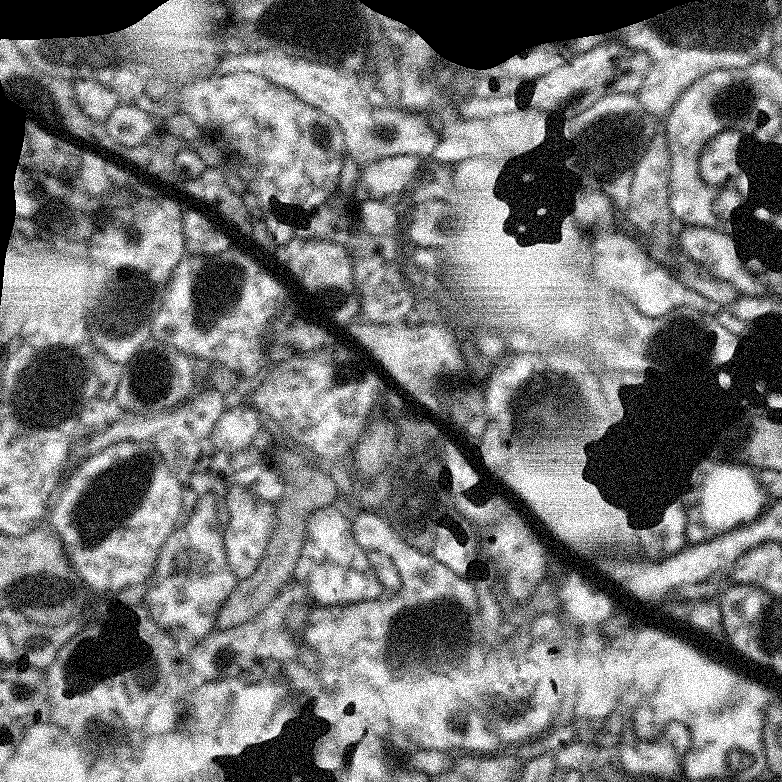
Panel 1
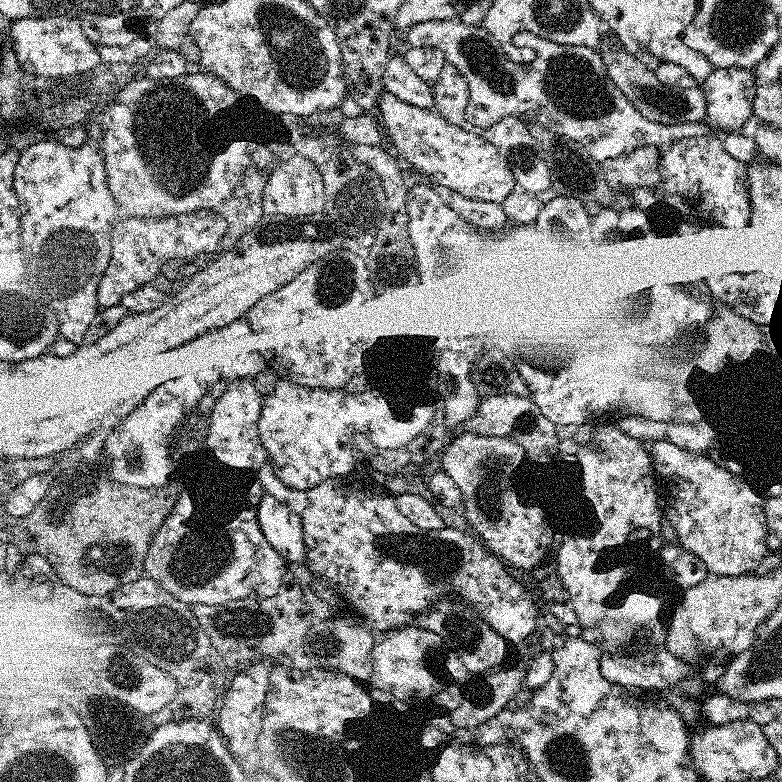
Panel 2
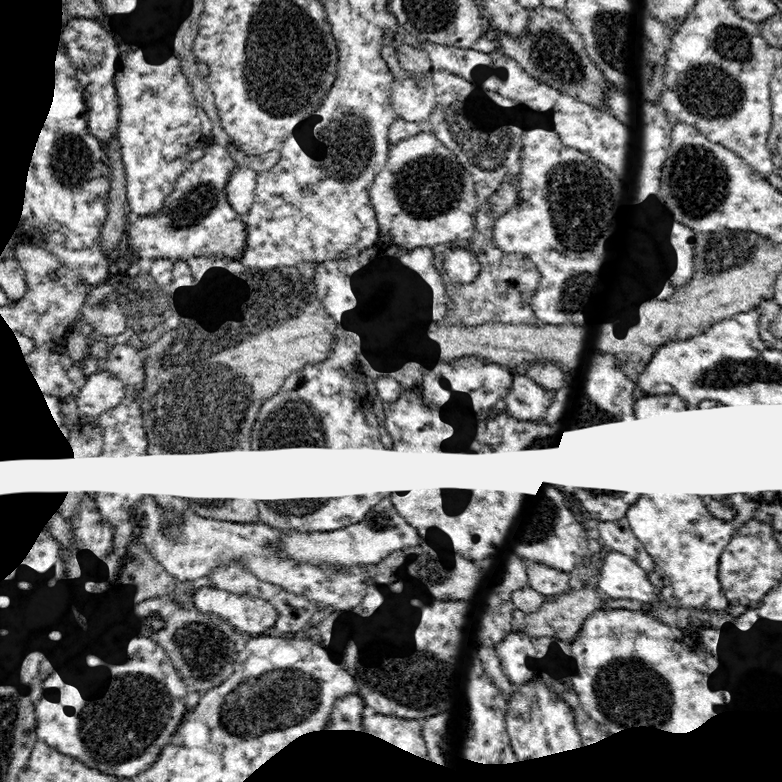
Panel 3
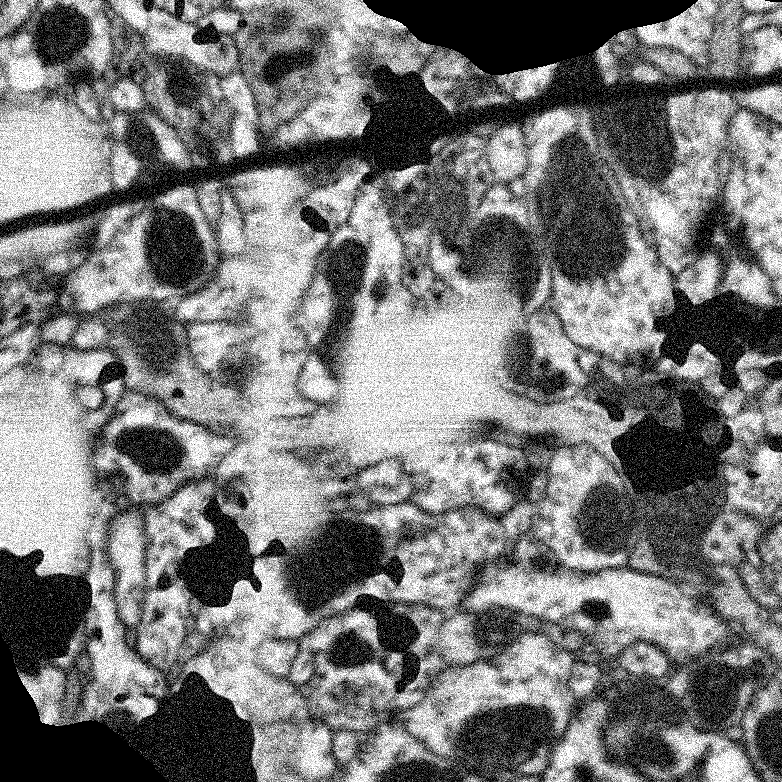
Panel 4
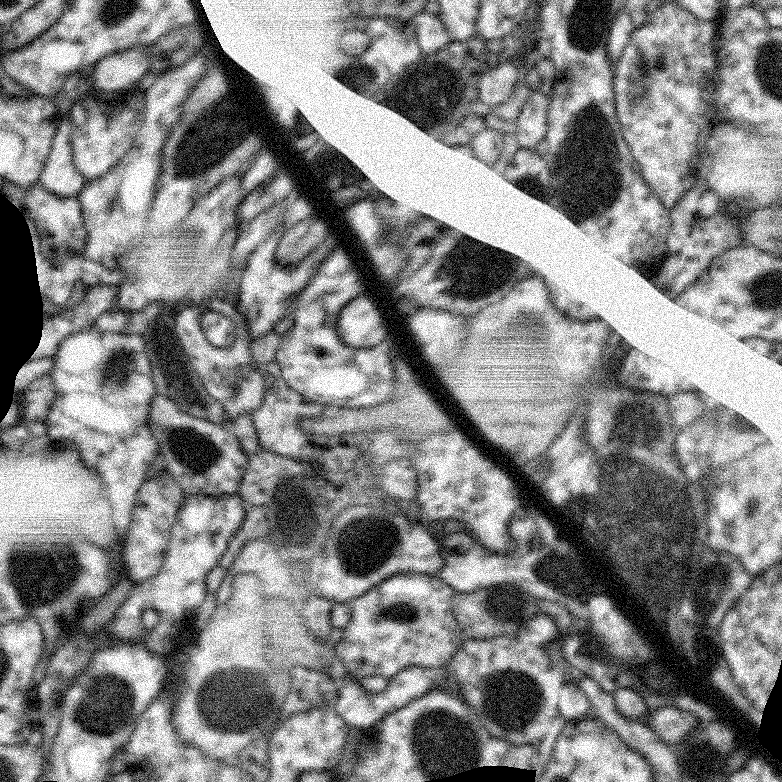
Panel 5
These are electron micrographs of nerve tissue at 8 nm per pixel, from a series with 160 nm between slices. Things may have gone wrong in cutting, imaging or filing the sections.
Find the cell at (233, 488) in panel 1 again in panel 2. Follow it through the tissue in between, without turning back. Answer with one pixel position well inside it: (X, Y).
(283, 529)

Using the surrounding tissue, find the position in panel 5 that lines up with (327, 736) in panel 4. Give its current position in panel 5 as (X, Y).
(368, 679)

